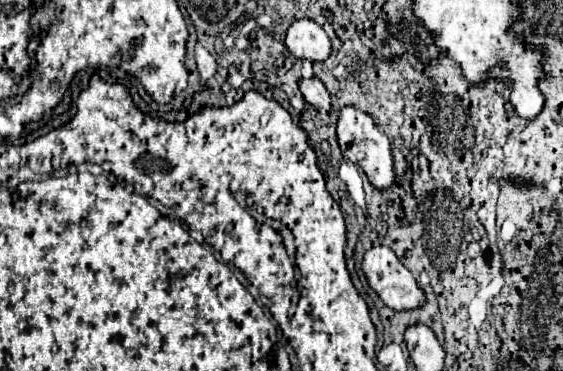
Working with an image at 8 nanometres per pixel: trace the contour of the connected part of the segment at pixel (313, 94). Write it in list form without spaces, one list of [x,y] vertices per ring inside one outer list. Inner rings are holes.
[[[302,78],[298,84],[300,84],[300,92],[308,104],[312,104],[318,112],[330,110],[330,94],[318,78],[308,78],[308,80]]]

